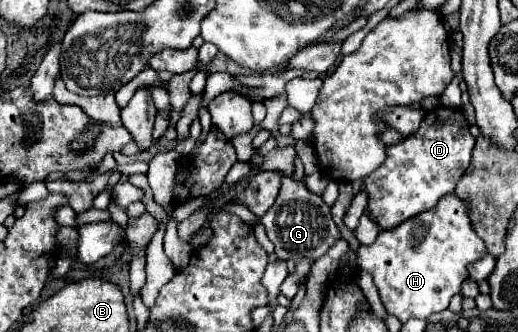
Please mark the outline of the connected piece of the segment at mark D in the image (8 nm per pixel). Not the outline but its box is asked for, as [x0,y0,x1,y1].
[365,108,475,230]

